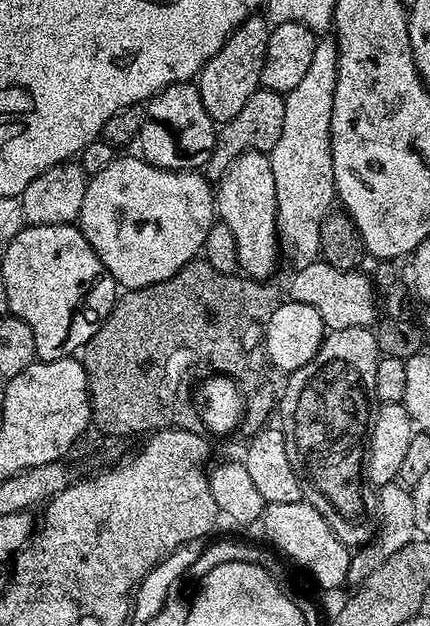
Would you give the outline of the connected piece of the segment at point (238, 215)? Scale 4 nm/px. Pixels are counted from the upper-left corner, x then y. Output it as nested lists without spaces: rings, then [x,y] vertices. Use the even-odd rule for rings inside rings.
[[[251,151],[238,155],[220,176],[214,189],[216,216],[234,235],[240,269],[253,279],[268,279],[282,257],[280,234],[276,228],[276,192],[269,154]]]

